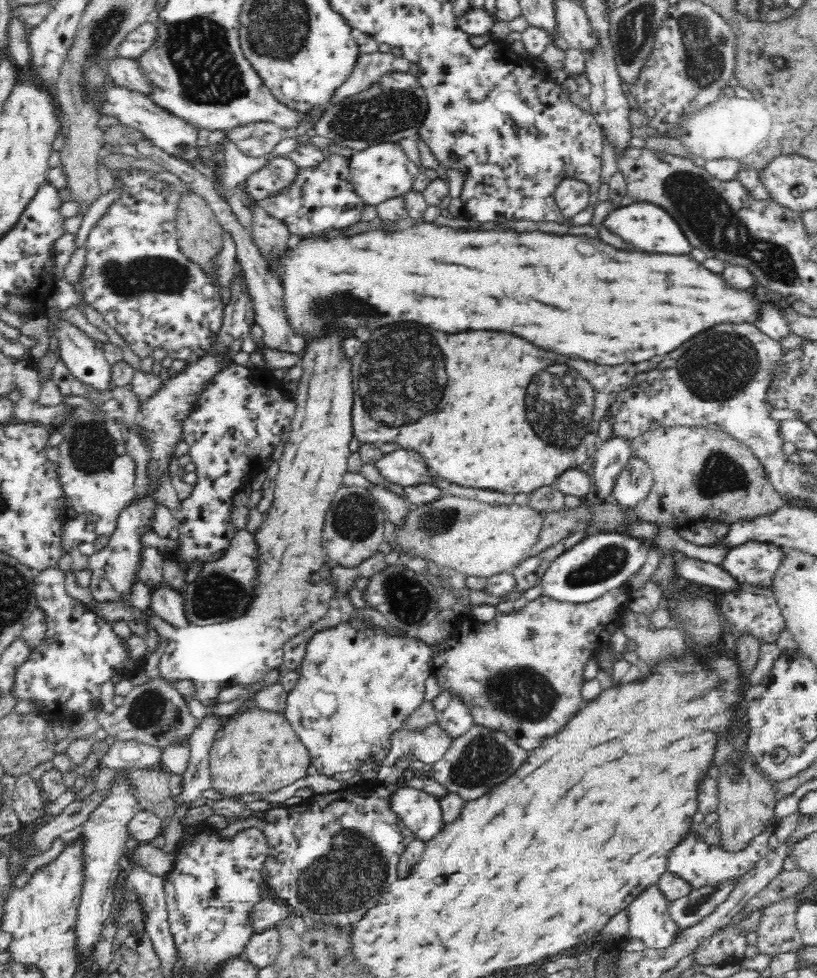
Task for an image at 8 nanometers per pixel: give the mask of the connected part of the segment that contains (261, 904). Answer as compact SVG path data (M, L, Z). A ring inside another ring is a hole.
M260 900L248 911L247 925L254 934L270 930L283 918L290 914L291 909L278 900Z

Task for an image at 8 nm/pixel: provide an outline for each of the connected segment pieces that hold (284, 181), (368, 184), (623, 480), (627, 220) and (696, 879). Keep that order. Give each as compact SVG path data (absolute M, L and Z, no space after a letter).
M272 156L262 170L250 174L243 186L245 200L262 201L288 186L294 178L295 162L289 156Z
M398 142L375 144L351 154L350 174L354 191L366 206L376 207L382 202L408 194L418 173L419 167L402 151Z
M632 455L614 482L611 500L627 510L633 509L653 486L653 472L648 463Z
M626 201L622 206L610 209L609 215L602 224L610 234L638 246L644 252L672 254L672 256L682 256L682 254L690 252L690 246L688 246L686 238L682 236L680 228L674 224L674 220L670 218L670 215L662 208L649 203Z
M771 820L766 824L766 828L743 844L739 849L728 849L724 845L724 839L708 840L700 828L692 826L683 832L680 840L668 851L666 871L678 875L688 881L692 888L705 884L722 884L724 879L730 877L740 877L752 868L760 860L764 860L769 854L770 848L775 844L778 837L778 823Z

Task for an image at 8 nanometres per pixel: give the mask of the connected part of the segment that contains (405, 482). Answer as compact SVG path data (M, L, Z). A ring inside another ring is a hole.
M399 449L384 453L372 463L382 480L388 484L398 484L402 487L414 484L441 484L425 466L420 455L414 451Z

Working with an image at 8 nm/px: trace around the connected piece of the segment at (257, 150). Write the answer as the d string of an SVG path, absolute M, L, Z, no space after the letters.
M256 122L234 128L226 134L248 156L268 155L288 136L287 130L274 122Z

